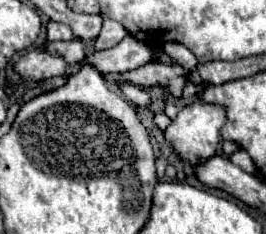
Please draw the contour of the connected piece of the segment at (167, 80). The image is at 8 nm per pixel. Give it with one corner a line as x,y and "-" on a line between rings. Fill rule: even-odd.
153,61
149,65
143,65
135,71
123,73
123,75
107,75
107,81
129,81
139,87
165,87
169,89
175,97
181,97
181,89
185,83
189,69
173,63
159,63

